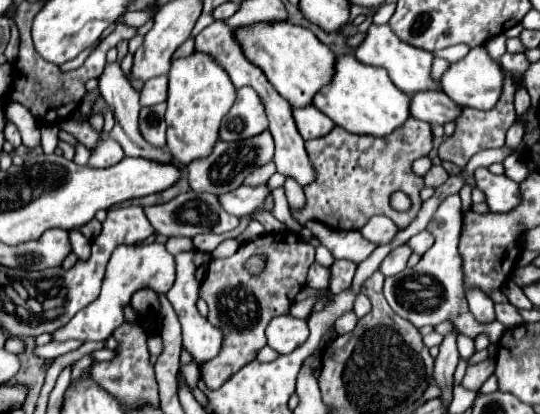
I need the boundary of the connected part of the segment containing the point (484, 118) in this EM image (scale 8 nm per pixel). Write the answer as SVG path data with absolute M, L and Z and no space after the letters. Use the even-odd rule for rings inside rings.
M506 73L504 93L502 93L498 105L496 105L492 111L478 111L478 109L462 107L462 115L460 115L460 119L456 121L456 131L454 131L454 135L448 137L448 139L444 139L442 145L438 147L440 159L442 159L442 161L452 161L452 163L456 163L458 167L464 167L464 165L468 163L468 159L470 159L472 155L476 155L478 151L492 149L492 147L502 147L502 145L504 145L506 131L518 121L518 115L516 115L516 111L514 111L514 91L516 91L516 83L514 83L514 79L510 77L510 73Z

